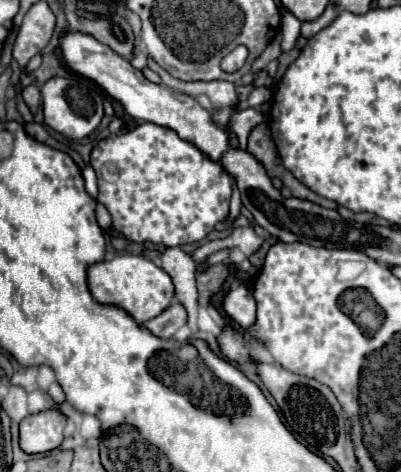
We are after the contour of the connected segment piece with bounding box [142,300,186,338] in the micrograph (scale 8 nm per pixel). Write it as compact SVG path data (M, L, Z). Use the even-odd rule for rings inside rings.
M172 300L172 304L162 314L144 322L142 326L152 334L156 334L158 338L172 338L174 332L184 324L186 324L186 312L176 300Z

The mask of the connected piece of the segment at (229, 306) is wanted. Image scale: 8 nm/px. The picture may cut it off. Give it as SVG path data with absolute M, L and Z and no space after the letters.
M244 284L232 288L224 296L222 308L224 308L226 316L242 328L250 328L256 320L256 302L254 302L252 292Z

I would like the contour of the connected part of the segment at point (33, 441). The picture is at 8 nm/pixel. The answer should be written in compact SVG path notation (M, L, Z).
M56 408L30 414L20 422L20 448L28 454L54 450L64 440L64 426L66 416Z

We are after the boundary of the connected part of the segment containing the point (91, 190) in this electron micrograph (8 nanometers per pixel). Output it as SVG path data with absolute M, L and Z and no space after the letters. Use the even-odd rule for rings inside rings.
M88 164L85 168L82 169L82 176L85 183L85 189L94 199L98 196L98 182L96 178L96 173L94 169Z

